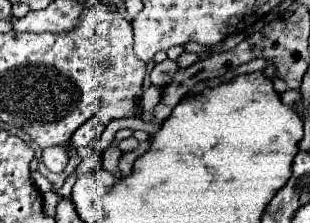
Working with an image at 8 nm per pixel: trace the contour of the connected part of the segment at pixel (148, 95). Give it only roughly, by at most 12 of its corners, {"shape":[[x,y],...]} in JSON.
{"shape":[[149,86],[139,98],[139,110],[155,108],[161,88]]}

